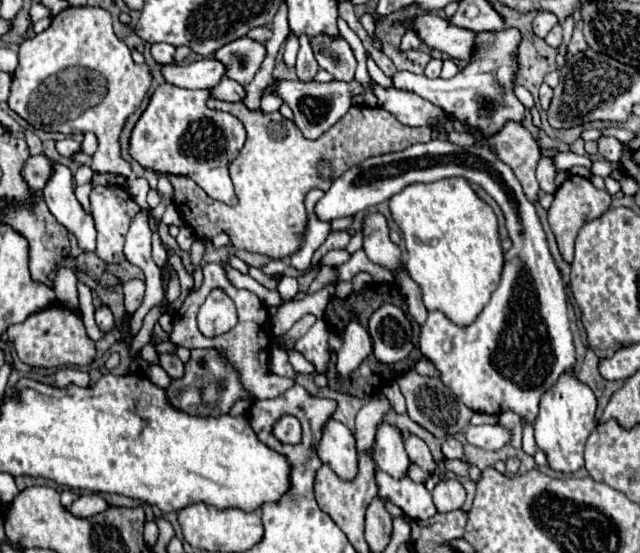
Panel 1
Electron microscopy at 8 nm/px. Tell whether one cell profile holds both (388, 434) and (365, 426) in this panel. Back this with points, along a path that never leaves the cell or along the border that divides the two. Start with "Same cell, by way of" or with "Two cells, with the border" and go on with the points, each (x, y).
Two cells, with the border (372, 453), (377, 424), (379, 424), (379, 422), (384, 421)

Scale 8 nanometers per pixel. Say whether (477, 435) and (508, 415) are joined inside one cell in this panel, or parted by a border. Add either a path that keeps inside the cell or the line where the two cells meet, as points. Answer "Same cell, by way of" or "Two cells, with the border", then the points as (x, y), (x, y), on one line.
Two cells, with the border (498, 423), (501, 424), (501, 426), (504, 426), (505, 428), (508, 428), (510, 431), (512, 431), (512, 440), (510, 445)

